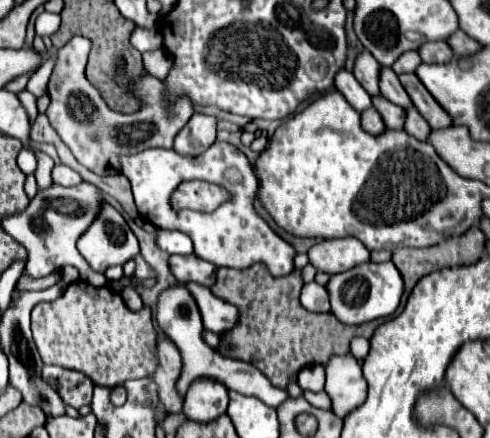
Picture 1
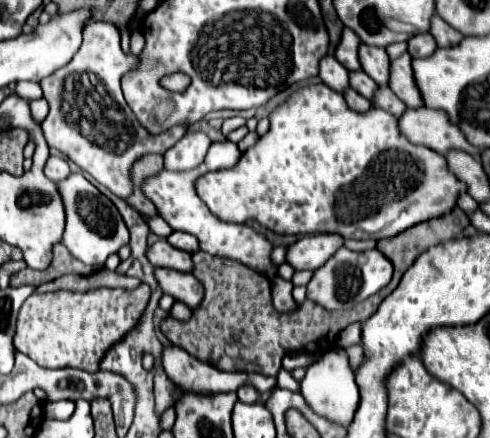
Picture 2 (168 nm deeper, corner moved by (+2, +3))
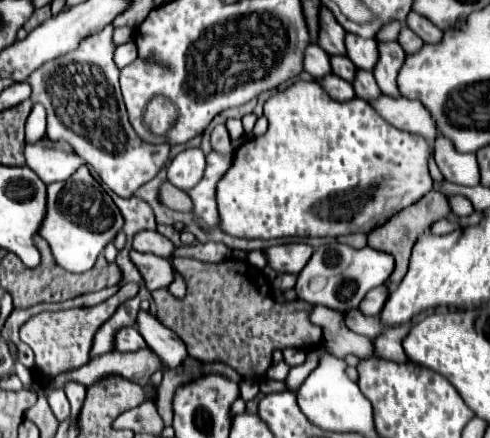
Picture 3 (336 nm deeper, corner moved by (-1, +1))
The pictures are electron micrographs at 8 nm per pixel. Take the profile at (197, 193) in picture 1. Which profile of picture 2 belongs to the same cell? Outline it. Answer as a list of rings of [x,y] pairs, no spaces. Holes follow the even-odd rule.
[[[317,83],[317,85],[307,85],[307,87],[301,87],[297,91],[293,91],[287,101],[283,101],[281,105],[277,105],[271,113],[269,113],[269,131],[259,137],[259,141],[249,147],[239,163],[231,169],[223,169],[223,171],[213,171],[213,173],[207,173],[203,175],[199,181],[197,181],[197,193],[199,197],[207,203],[207,207],[211,209],[211,213],[215,213],[221,221],[227,221],[227,223],[247,223],[247,221],[257,221],[259,225],[267,227],[269,231],[273,233],[279,233],[279,235],[311,235],[311,233],[337,233],[345,239],[385,239],[385,237],[395,237],[397,233],[421,223],[421,221],[429,221],[429,219],[435,219],[435,217],[441,217],[443,213],[451,211],[457,203],[457,195],[465,191],[465,185],[455,179],[455,175],[447,169],[447,161],[441,153],[435,153],[433,149],[427,149],[423,145],[415,145],[415,143],[409,143],[401,133],[399,133],[399,127],[397,127],[397,121],[391,113],[379,109],[379,107],[371,107],[367,113],[355,113],[353,109],[347,107],[345,99],[341,93],[333,91],[331,87],[327,87],[325,83]]]

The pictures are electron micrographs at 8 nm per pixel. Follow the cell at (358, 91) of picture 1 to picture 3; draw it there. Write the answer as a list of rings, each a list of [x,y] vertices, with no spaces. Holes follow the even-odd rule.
[[[310,43],[310,47],[306,49],[304,69],[306,69],[314,79],[322,79],[322,77],[330,75],[330,73],[332,73],[332,67],[330,67],[330,55],[326,55],[326,51],[322,51],[320,45]]]

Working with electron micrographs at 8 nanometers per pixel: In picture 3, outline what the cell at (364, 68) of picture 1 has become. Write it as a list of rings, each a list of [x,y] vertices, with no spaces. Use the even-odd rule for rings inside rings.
[[[322,7],[320,19],[322,19],[322,23],[320,23],[320,41],[318,41],[320,47],[328,55],[346,55],[346,45],[344,45],[346,31],[334,19],[332,11],[326,9],[326,7]]]

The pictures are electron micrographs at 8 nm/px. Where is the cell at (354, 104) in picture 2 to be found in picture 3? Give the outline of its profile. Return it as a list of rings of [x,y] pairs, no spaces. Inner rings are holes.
[[[328,75],[328,77],[320,79],[318,83],[324,85],[324,87],[326,87],[326,93],[328,93],[332,99],[336,99],[336,101],[350,101],[350,99],[356,97],[352,83],[346,83],[344,79],[338,79],[336,75]]]

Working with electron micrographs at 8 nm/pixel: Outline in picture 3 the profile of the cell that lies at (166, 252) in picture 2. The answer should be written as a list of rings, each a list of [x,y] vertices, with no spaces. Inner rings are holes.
[[[142,231],[142,235],[134,237],[134,249],[140,253],[152,253],[152,255],[170,259],[176,247],[158,231]]]

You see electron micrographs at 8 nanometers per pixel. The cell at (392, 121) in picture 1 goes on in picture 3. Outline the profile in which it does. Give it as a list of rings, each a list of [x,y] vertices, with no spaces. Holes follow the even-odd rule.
[[[332,57],[332,71],[334,71],[334,75],[352,83],[356,79],[358,69],[354,67],[354,63],[350,63],[348,57]]]

